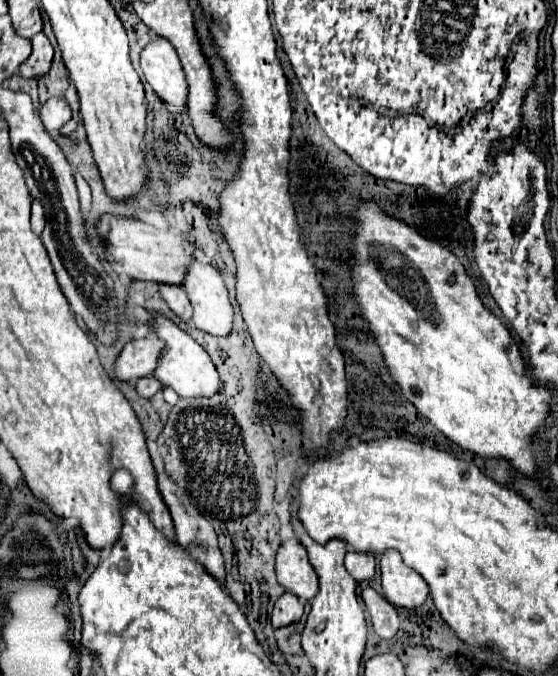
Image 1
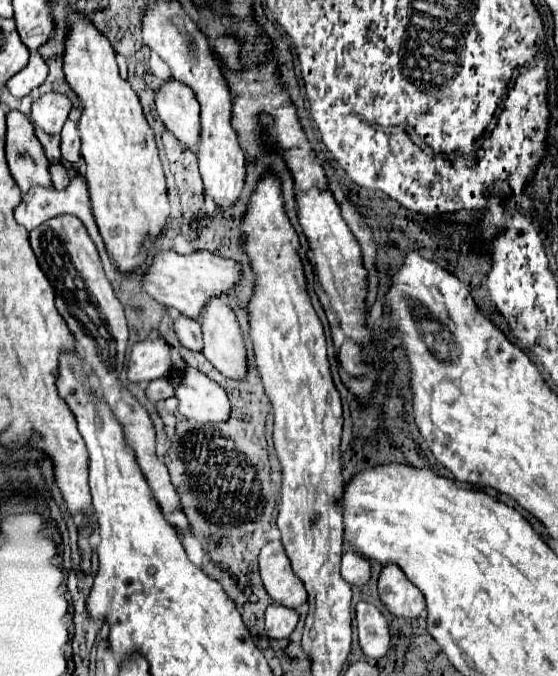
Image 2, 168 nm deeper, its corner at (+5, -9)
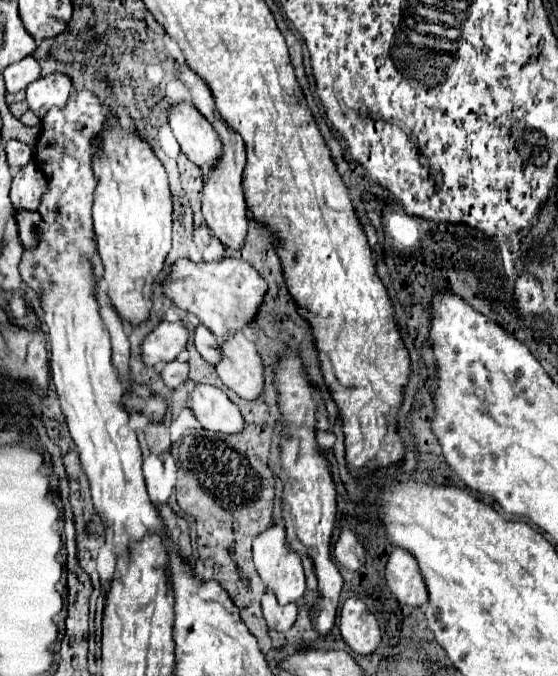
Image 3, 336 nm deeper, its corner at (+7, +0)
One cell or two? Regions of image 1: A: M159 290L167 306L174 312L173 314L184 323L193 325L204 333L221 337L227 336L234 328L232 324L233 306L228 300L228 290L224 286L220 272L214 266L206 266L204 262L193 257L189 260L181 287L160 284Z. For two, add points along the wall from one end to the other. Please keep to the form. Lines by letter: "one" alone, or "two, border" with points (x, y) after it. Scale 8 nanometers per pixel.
A: two, border (182, 286), (192, 308), (190, 321), (193, 324)

